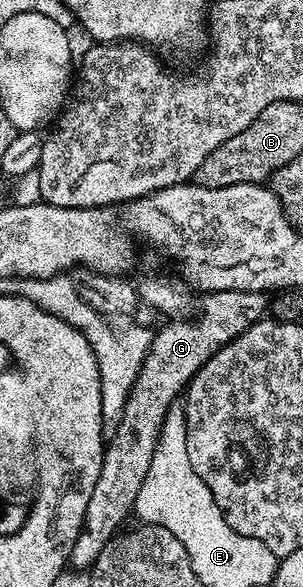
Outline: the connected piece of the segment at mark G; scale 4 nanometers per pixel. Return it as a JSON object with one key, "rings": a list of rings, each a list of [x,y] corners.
{"rings":[[[231,289],[208,292],[202,299],[205,300],[202,303],[200,300],[199,310],[192,317],[166,322],[169,324],[154,334],[153,344],[149,346],[147,357],[129,391],[123,417],[115,433],[108,436],[103,465],[99,469],[99,481],[95,481],[95,489],[91,489],[91,501],[87,501],[81,532],[73,552],[69,554],[72,566],[92,568],[99,553],[103,553],[107,541],[111,541],[126,526],[125,518],[134,514],[133,506],[139,497],[143,477],[147,477],[147,469],[151,466],[151,457],[155,453],[157,438],[167,413],[182,398],[189,382],[197,376],[197,370],[219,348],[237,339],[253,323],[261,322],[269,310],[270,296],[264,291]]]}

